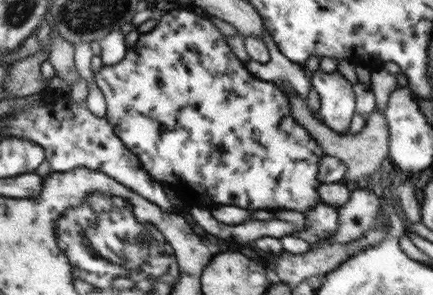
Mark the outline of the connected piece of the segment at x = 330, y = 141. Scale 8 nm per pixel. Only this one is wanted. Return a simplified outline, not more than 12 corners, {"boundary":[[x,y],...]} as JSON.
{"boundary":[[293,88],[295,119],[327,155],[361,182],[385,170],[390,133],[375,108],[359,133],[338,134],[314,116]]}

